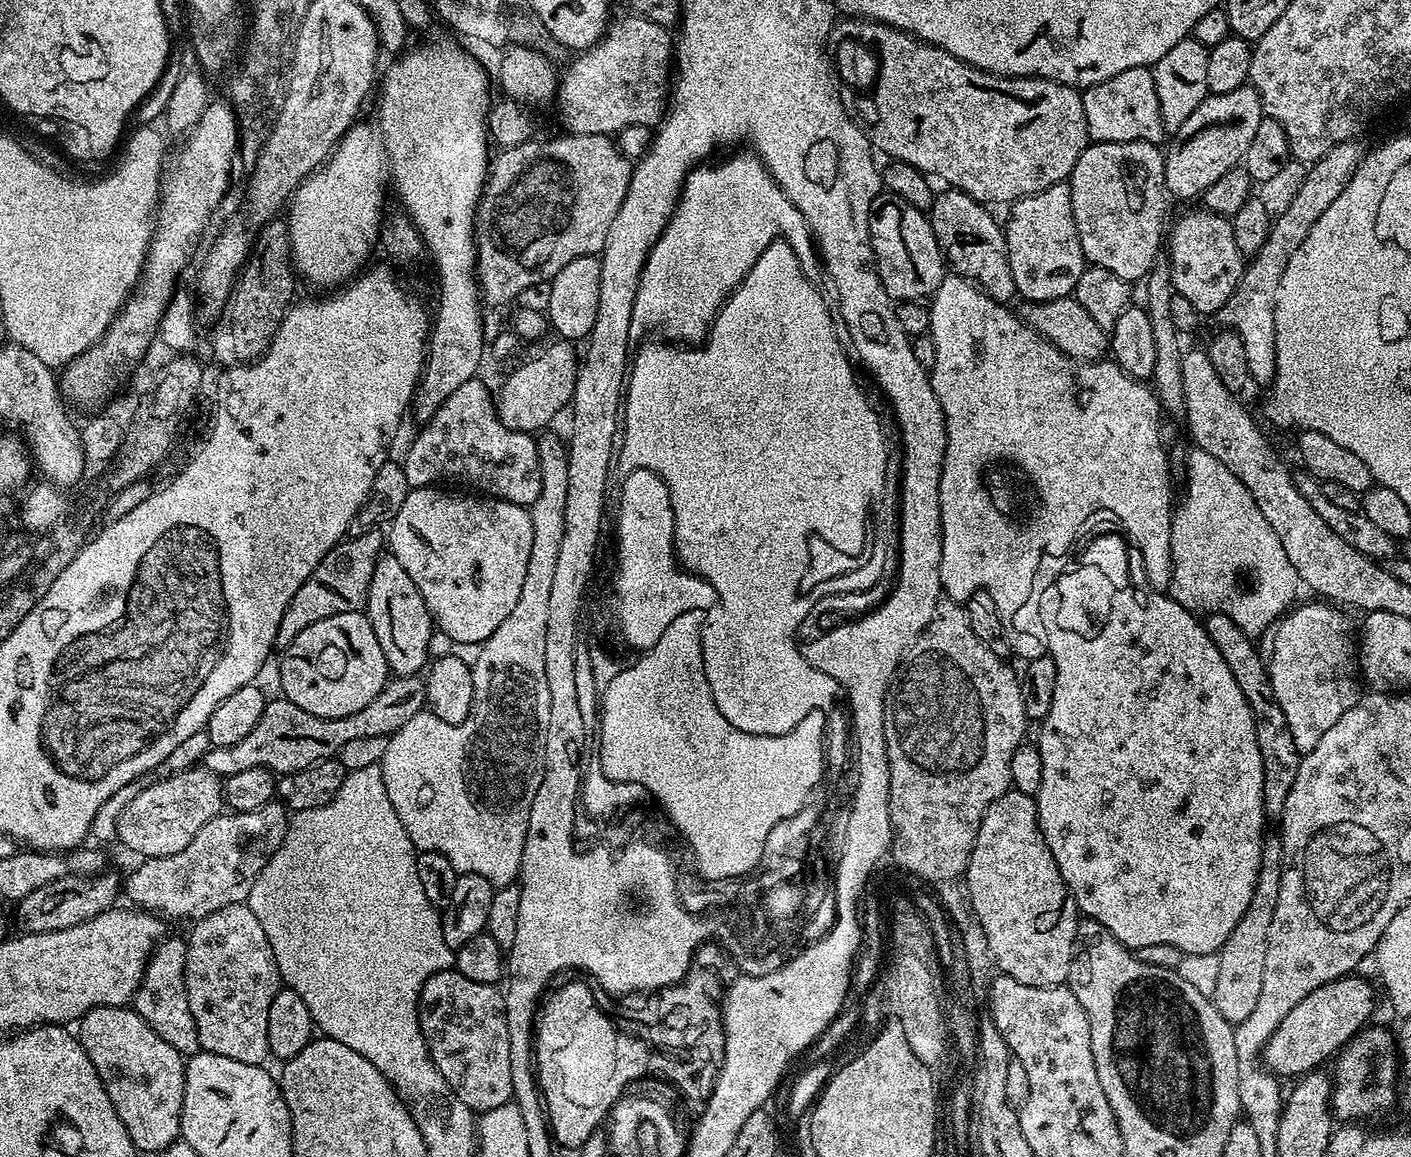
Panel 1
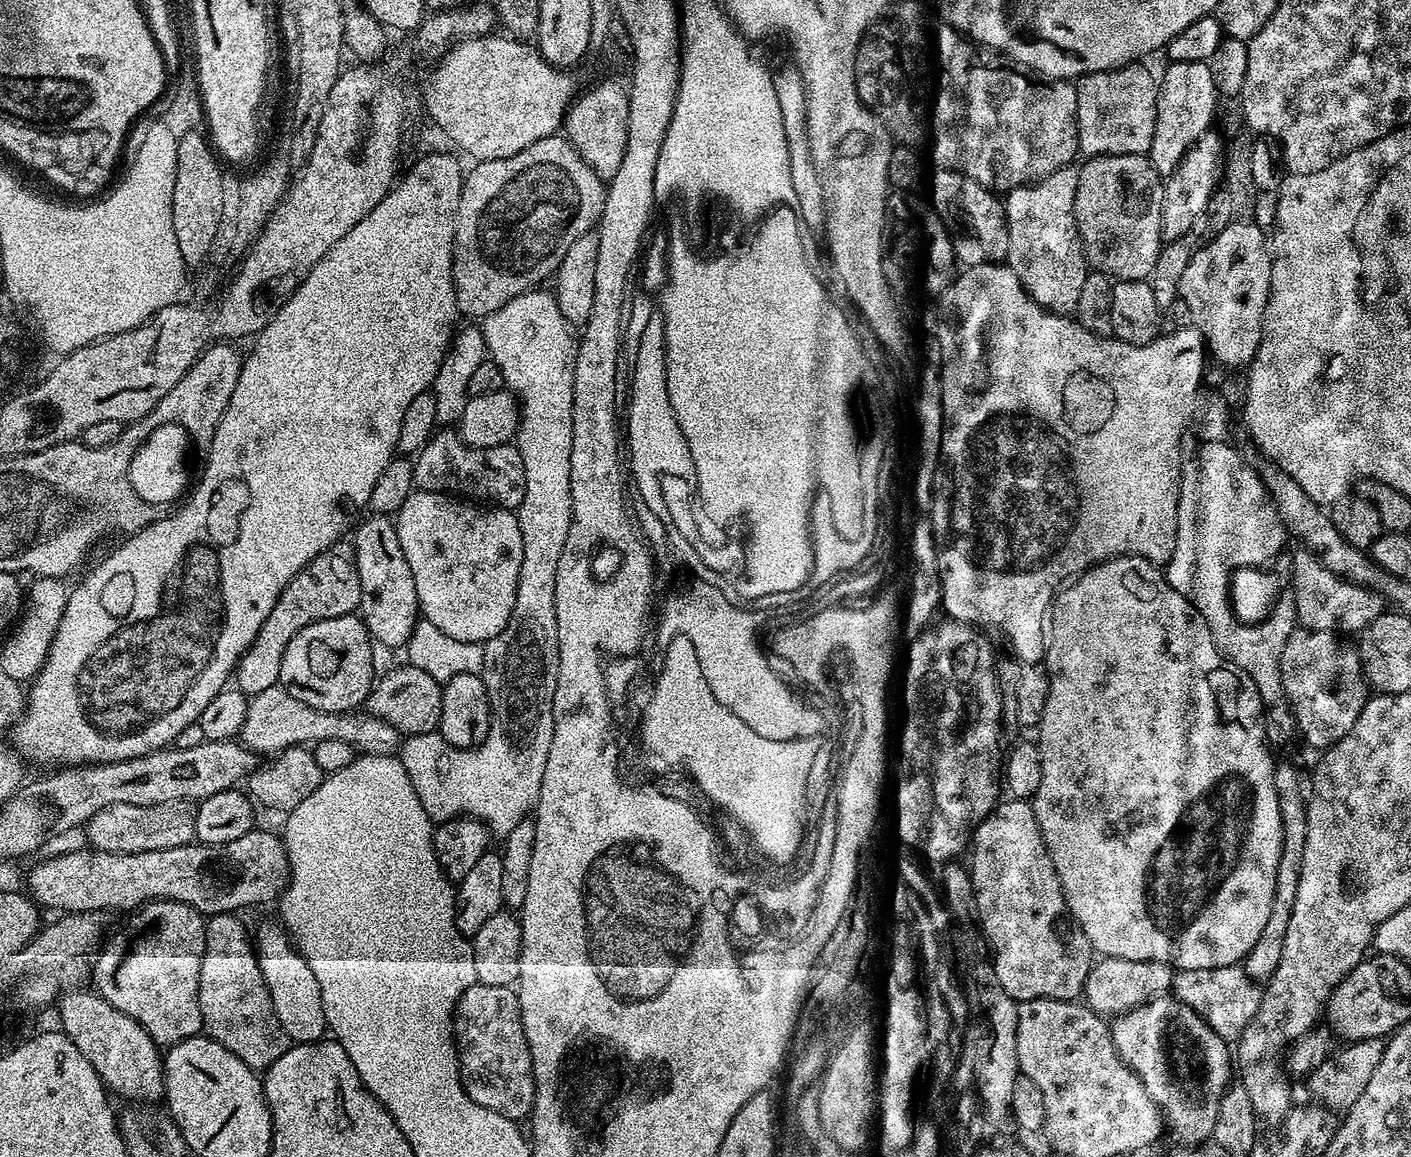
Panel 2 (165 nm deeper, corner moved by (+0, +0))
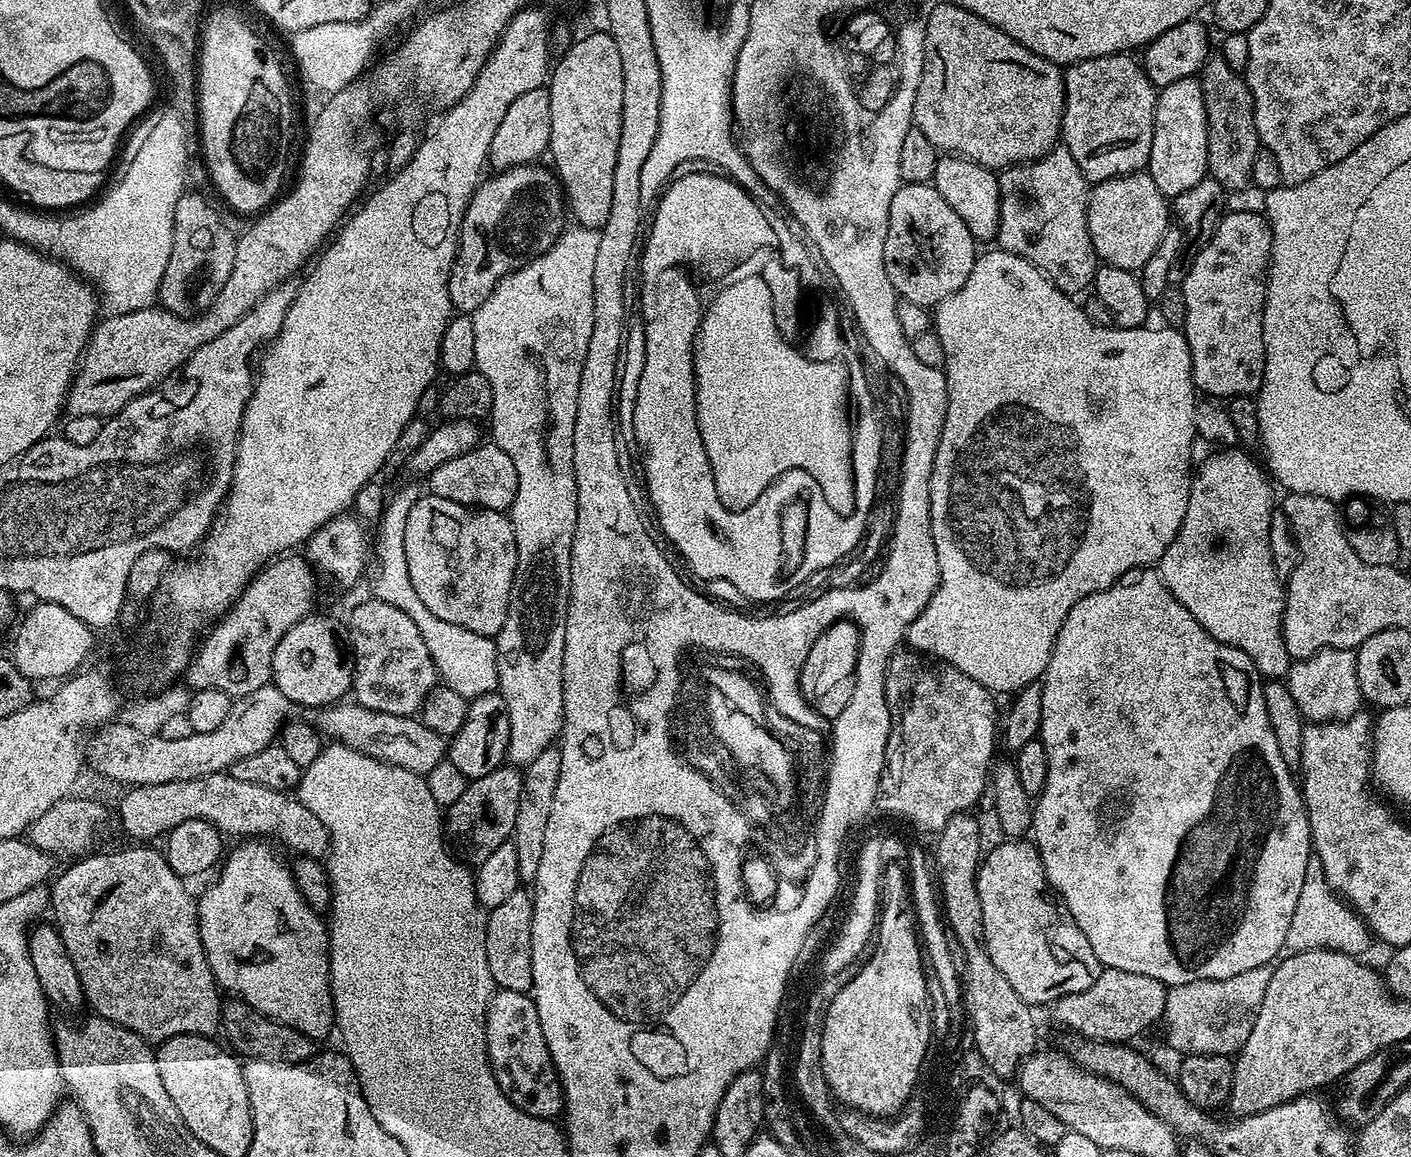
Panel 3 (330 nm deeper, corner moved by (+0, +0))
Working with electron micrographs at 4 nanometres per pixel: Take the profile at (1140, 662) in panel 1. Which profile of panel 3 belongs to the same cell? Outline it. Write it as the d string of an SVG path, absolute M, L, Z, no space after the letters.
M1145 566L1130 569L1125 576L1115 580L1106 590L1092 592L1086 598L1082 598L1066 614L1066 622L1062 622L1062 630L1058 630L1058 638L1054 642L1048 665L1042 677L1042 722L1038 738L1044 743L1048 759L1048 773L1046 774L1046 786L1041 790L1034 804L1031 835L1034 837L1036 849L1040 852L1049 885L1068 907L1074 922L1078 922L1078 930L1082 930L1082 934L1086 934L1086 942L1090 942L1098 962L1104 968L1130 970L1130 974L1150 974L1150 978L1158 978L1158 982L1171 986L1196 982L1198 979L1229 979L1236 974L1245 973L1246 970L1252 970L1254 967L1263 964L1271 965L1285 951L1286 930L1290 929L1290 920L1297 905L1298 894L1301 893L1307 860L1313 856L1314 849L1302 789L1294 779L1293 769L1288 768L1282 759L1282 753L1278 750L1278 742L1274 739L1274 730L1270 730L1270 718L1266 718L1266 702L1262 698L1263 689L1262 677L1256 671L1254 662L1250 662L1250 658L1246 658L1246 654L1242 654L1242 650L1238 650L1234 646L1219 644L1200 625L1198 618L1194 618L1194 614L1190 614L1190 610L1186 610L1186 606L1182 606L1182 602L1178 602L1178 598L1174 598L1174 594L1164 585L1159 571L1155 567Z

